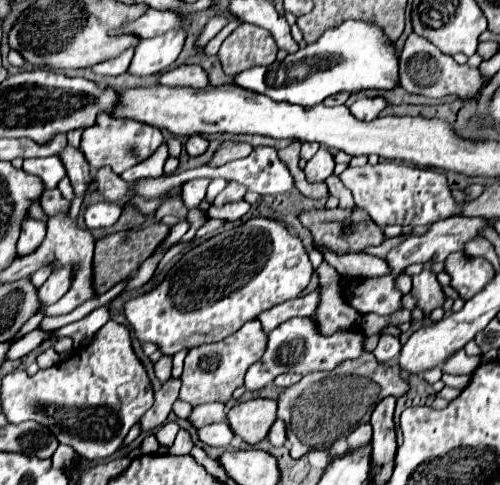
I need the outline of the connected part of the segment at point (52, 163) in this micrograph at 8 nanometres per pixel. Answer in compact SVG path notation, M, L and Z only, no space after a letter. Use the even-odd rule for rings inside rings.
M48 156L48 158L26 158L22 166L28 174L40 176L46 188L56 188L56 184L66 176L66 168L60 160L60 156Z

